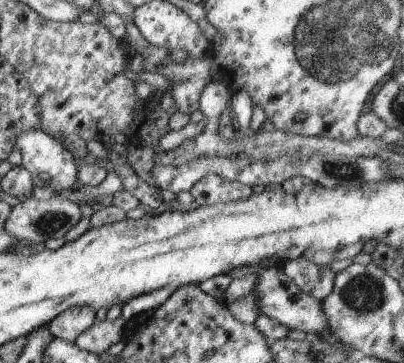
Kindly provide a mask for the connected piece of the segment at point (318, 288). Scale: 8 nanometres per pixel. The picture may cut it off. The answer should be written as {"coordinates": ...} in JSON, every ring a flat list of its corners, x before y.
{"coordinates":[[302,255,293,260,284,260,282,271,307,295,323,301,333,287,334,273,328,265,315,265]]}

